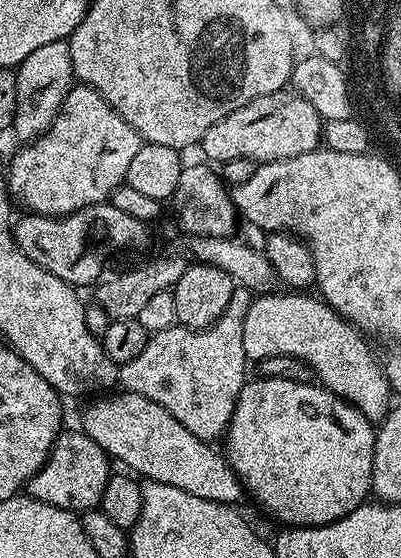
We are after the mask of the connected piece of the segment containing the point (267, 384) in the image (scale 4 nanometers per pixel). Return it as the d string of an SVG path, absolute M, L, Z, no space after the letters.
M260 377L256 381L249 380L242 387L240 398L236 404L234 415L228 424L226 442L226 456L232 470L238 475L238 479L244 485L247 496L253 497L270 516L284 527L307 527L310 525L329 525L354 511L360 505L369 500L372 493L372 468L374 467L374 443L376 442L376 429L373 422L366 419L358 410L344 401L338 395L334 395L329 389L319 383L307 385L306 383L290 383L290 379L270 379Z

